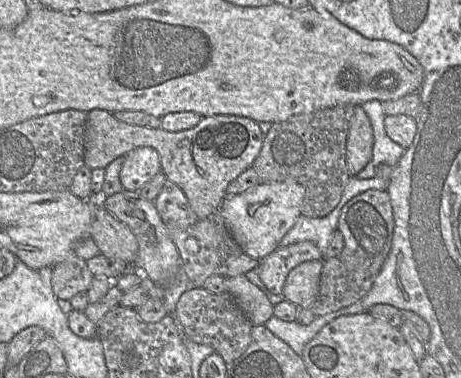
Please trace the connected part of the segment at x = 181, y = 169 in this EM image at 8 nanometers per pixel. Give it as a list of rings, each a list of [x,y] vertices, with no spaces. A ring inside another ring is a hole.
[[[93,109],[88,112],[87,116],[84,164],[90,169],[106,168],[116,158],[127,155],[136,148],[152,147],[159,154],[161,168],[167,179],[174,182],[184,192],[192,210],[198,219],[202,220],[220,209],[229,183],[252,166],[260,153],[263,139],[264,134],[259,124],[247,117],[235,115],[203,117],[200,123],[191,129],[170,132],[161,127],[149,128],[131,125],[118,120],[111,112]]]

